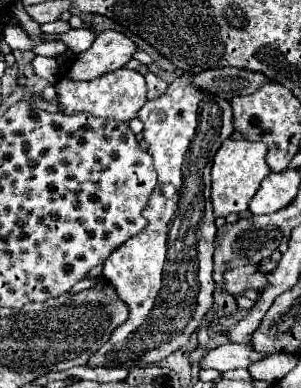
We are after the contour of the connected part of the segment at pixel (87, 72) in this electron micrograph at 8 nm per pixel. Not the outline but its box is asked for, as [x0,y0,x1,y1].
[71,30,137,80]

